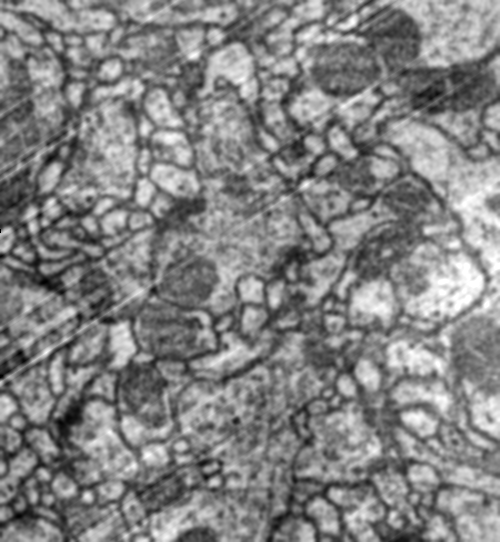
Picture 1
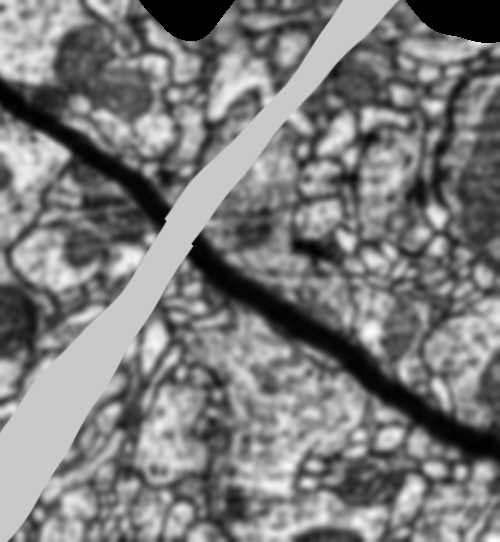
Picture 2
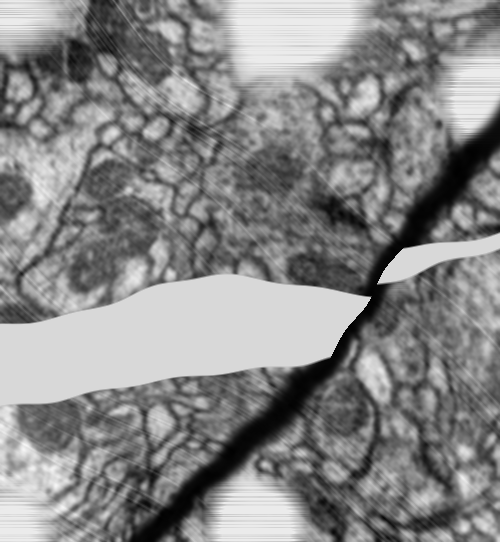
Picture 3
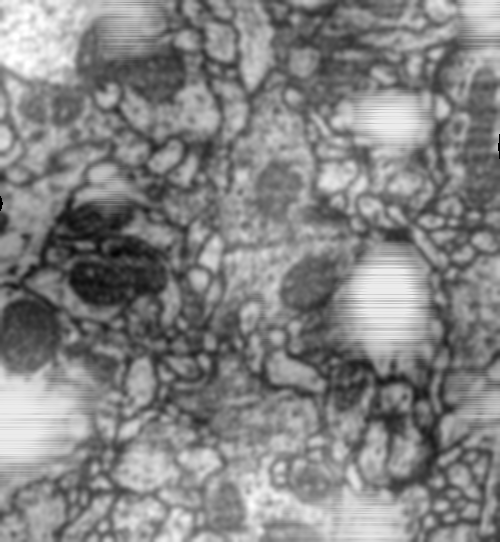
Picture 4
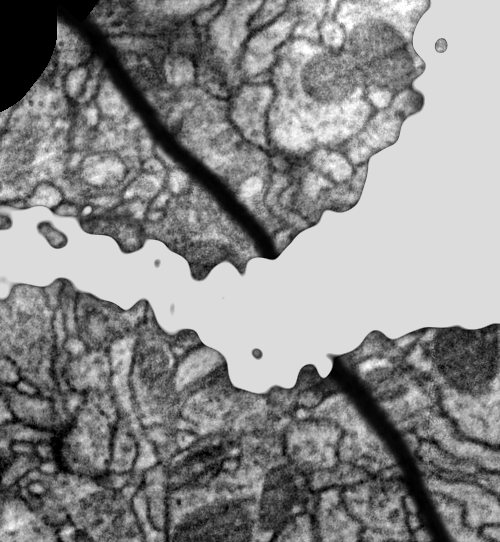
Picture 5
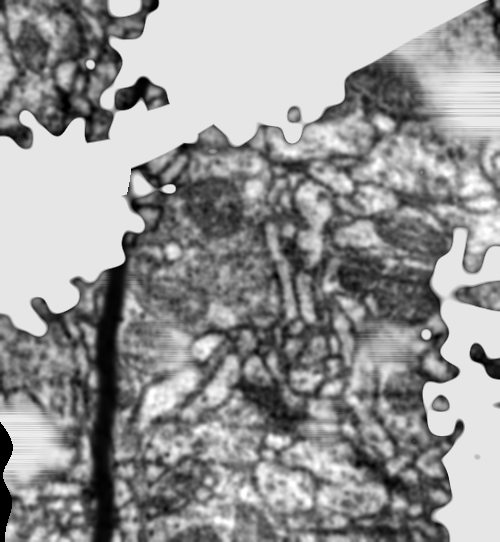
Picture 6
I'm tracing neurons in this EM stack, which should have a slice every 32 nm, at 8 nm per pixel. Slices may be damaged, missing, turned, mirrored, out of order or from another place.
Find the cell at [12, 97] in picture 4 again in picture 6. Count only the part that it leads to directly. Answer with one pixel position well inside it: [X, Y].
[439, 161]

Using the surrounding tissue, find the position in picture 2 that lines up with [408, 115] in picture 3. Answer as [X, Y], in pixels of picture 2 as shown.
[380, 151]

